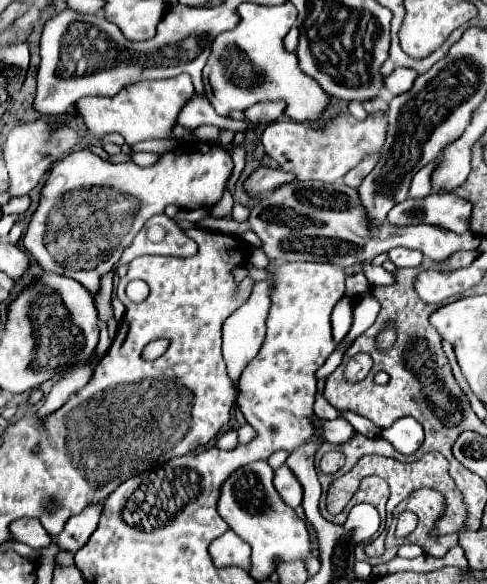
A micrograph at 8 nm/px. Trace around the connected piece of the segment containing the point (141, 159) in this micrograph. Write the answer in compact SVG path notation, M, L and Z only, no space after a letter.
M131 153L131 161L133 161L135 165L141 165L141 167L153 165L157 159L159 159L157 153Z

